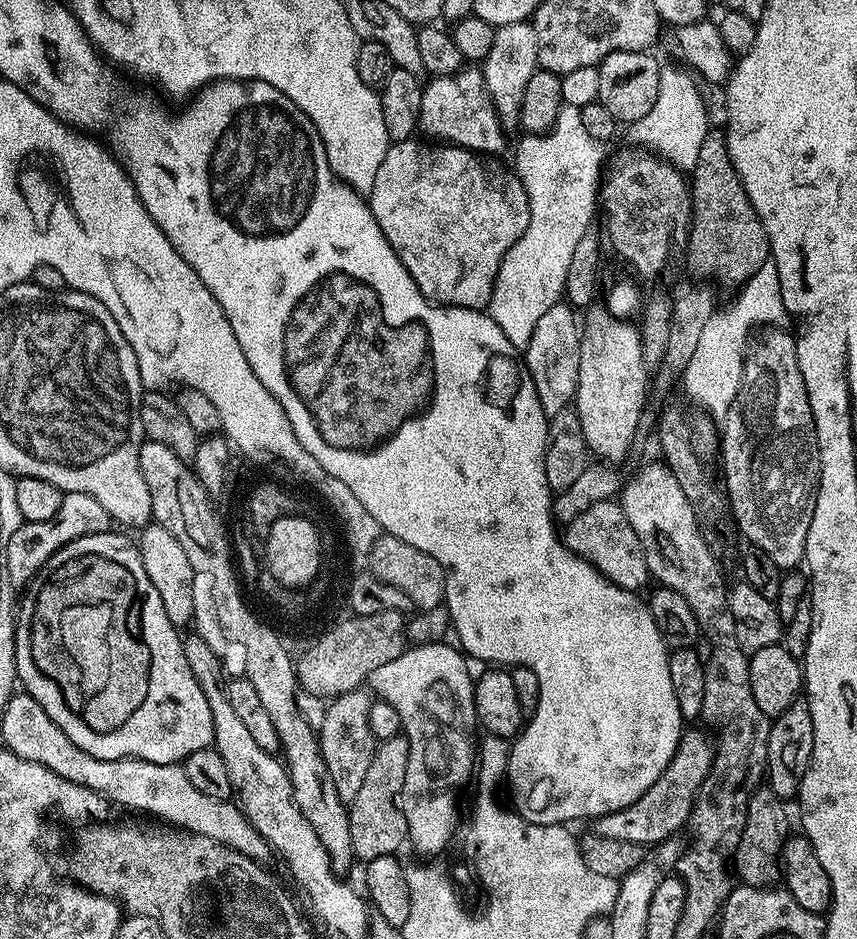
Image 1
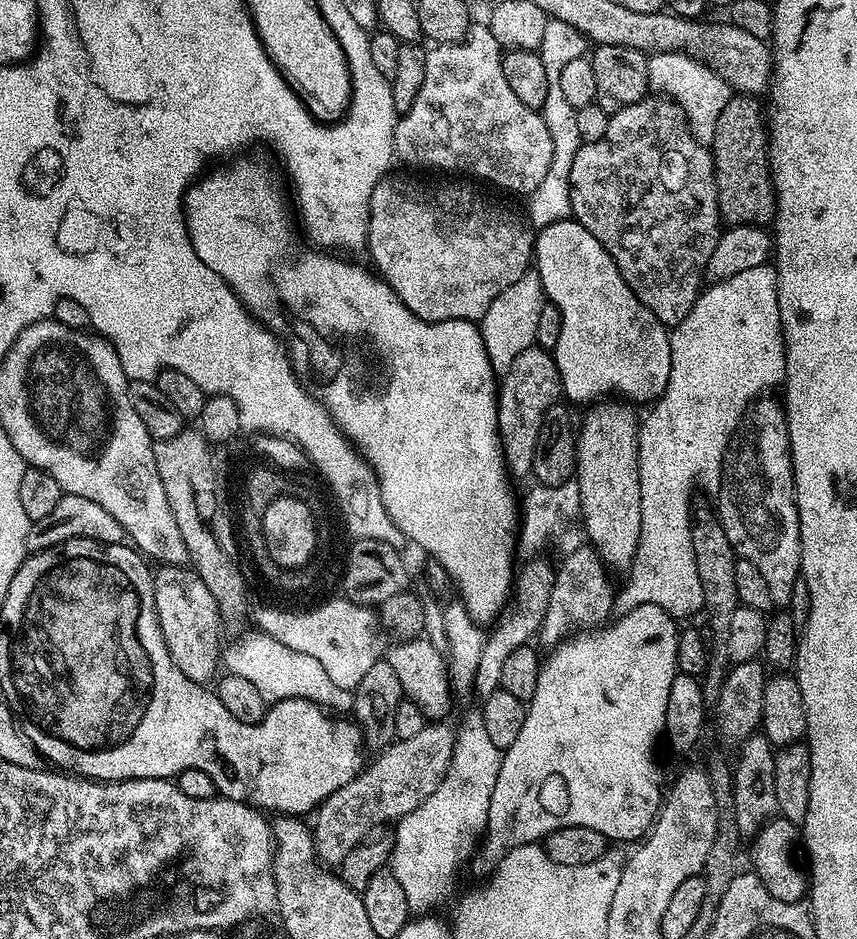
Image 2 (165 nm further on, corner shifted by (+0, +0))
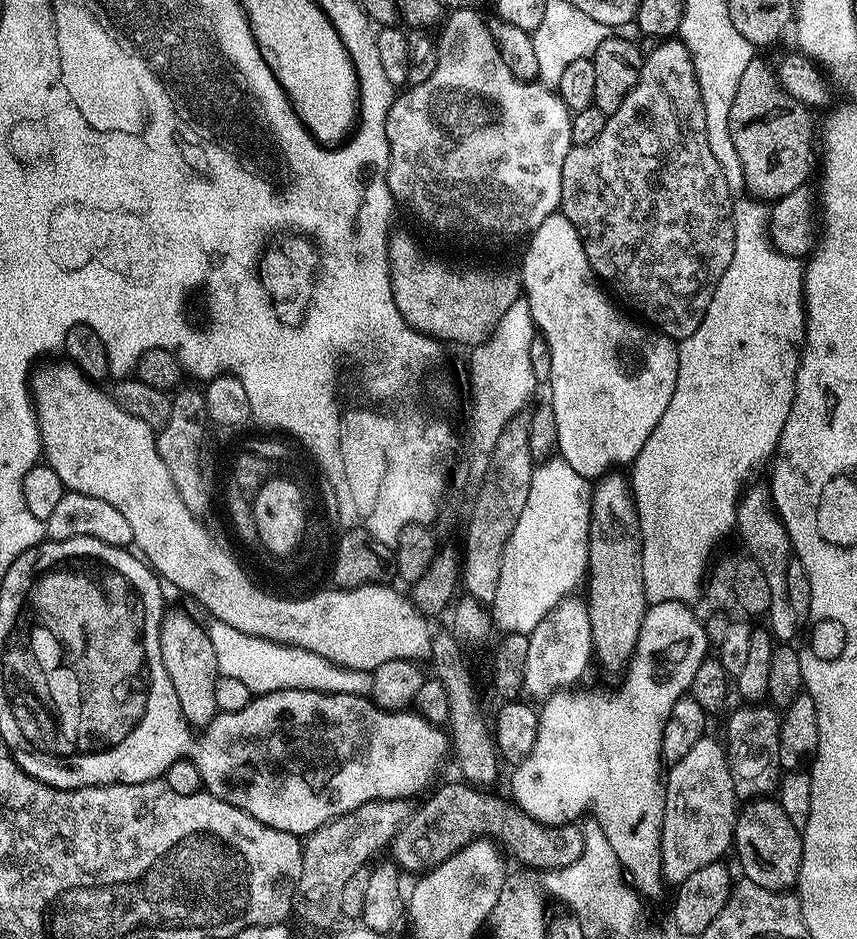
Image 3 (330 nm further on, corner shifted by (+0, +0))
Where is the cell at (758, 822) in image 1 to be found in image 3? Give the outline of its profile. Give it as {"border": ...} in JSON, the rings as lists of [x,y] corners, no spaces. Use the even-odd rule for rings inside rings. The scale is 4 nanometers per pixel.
{"border":[[[744,702],[741,708],[731,709],[732,717],[728,720],[728,740],[726,751],[730,774],[734,778],[734,790],[741,801],[764,798],[777,791],[782,775],[780,767],[780,716],[777,709],[764,702]]]}

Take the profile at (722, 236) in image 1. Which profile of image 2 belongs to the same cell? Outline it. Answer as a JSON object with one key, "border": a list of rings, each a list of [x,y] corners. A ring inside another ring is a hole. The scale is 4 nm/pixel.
{"border":[[[747,94],[729,95],[722,114],[718,114],[718,126],[714,126],[714,138],[710,145],[714,170],[720,219],[725,225],[768,226],[776,218],[776,185],[772,182],[772,170],[768,162],[768,130],[765,117],[760,116],[760,103],[757,97]]]}

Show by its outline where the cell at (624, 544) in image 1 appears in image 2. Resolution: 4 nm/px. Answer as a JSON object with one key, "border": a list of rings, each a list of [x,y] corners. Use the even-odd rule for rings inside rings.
{"border":[[[583,547],[574,549],[556,568],[556,581],[548,599],[548,612],[542,618],[538,633],[538,640],[548,650],[555,649],[557,644],[569,639],[577,631],[576,623],[584,624],[580,626],[600,626],[613,615],[609,569],[601,562],[595,548]]]}

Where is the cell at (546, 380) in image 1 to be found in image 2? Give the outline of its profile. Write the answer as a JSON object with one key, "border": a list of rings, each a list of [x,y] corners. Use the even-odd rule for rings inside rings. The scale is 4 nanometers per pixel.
{"border":[[[535,346],[522,350],[518,358],[503,373],[498,384],[498,405],[496,417],[500,427],[500,449],[504,451],[505,467],[516,479],[528,476],[532,471],[534,450],[546,410],[554,406],[562,396],[560,375],[551,351]]]}

